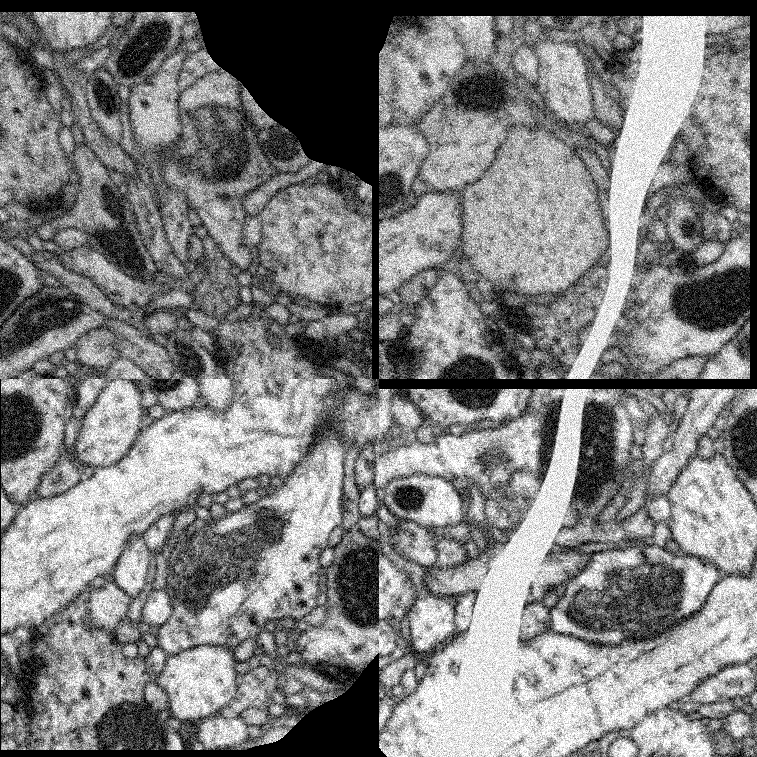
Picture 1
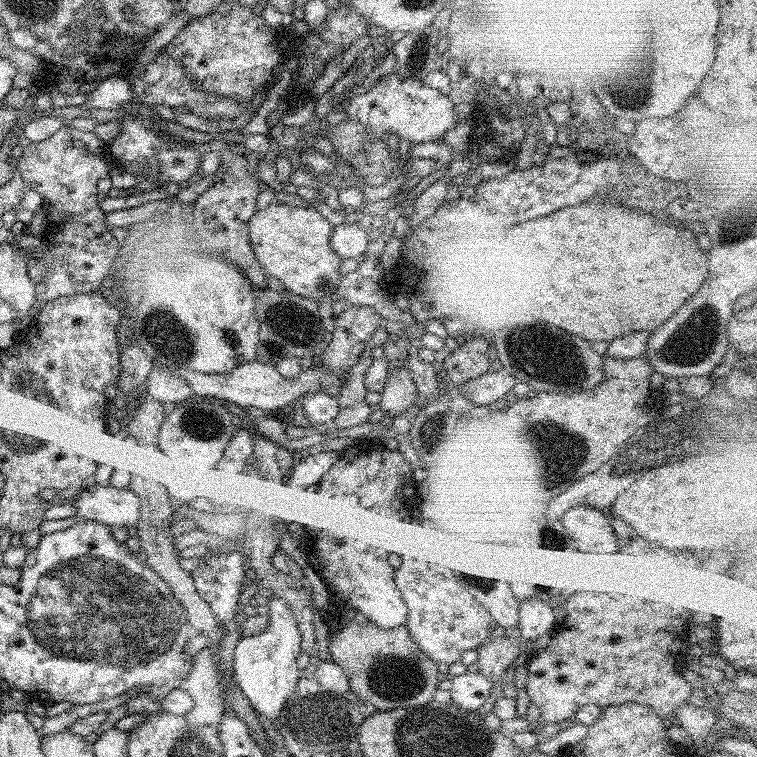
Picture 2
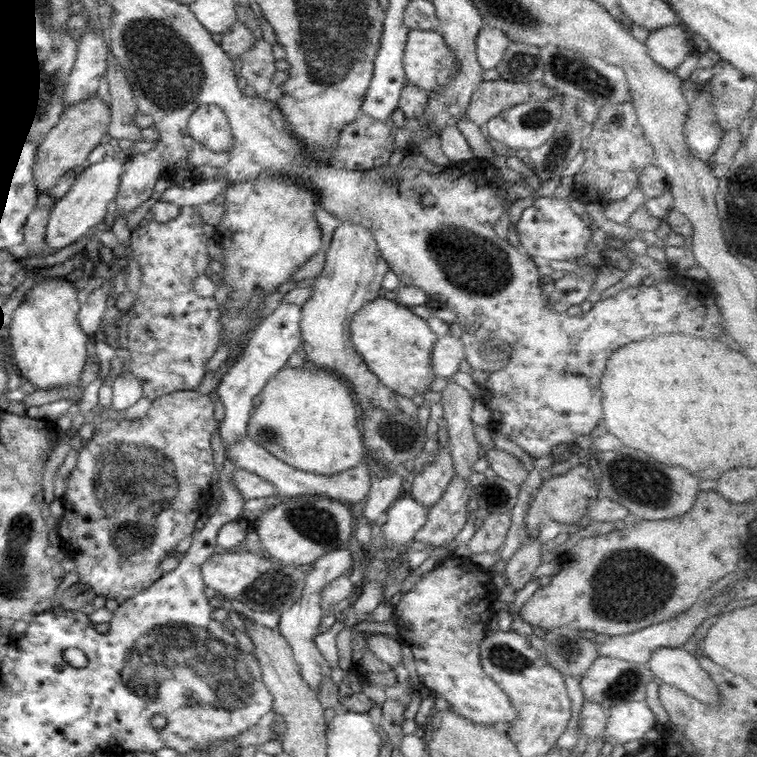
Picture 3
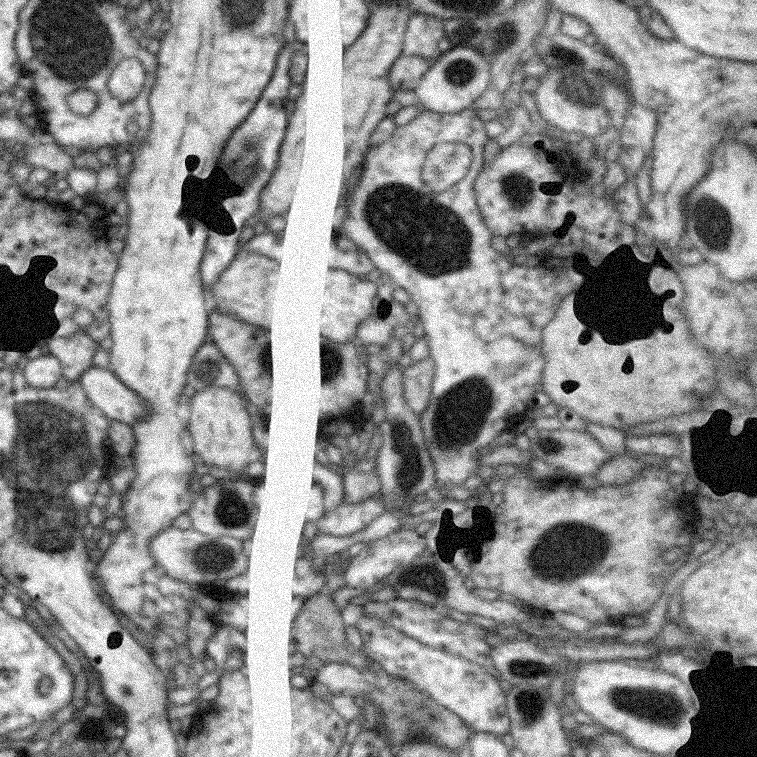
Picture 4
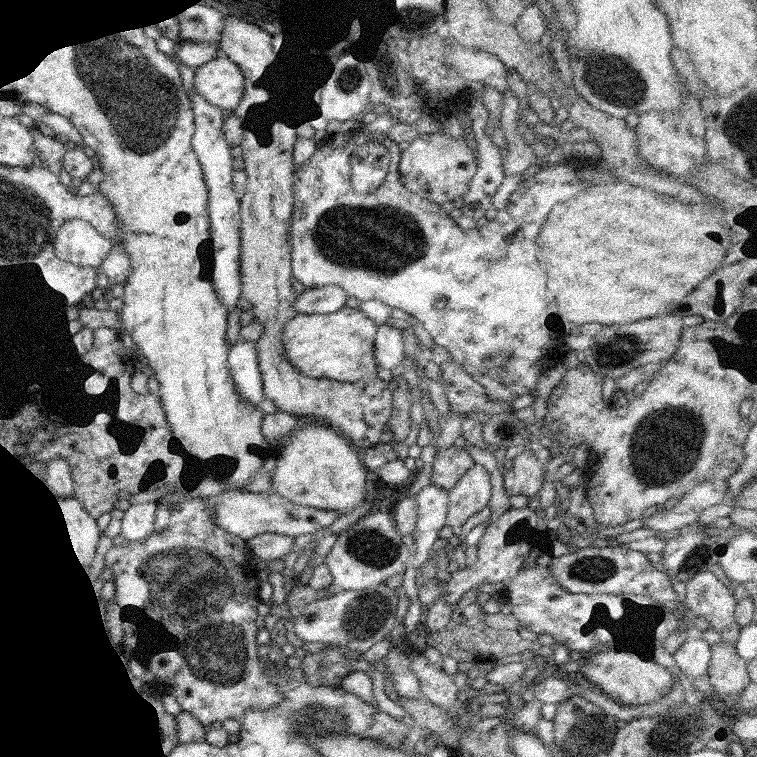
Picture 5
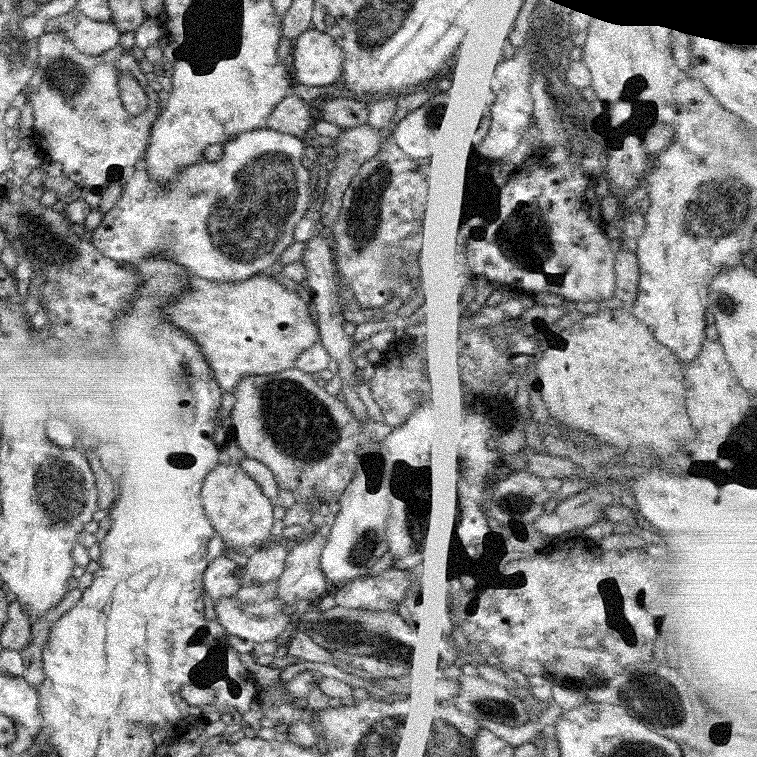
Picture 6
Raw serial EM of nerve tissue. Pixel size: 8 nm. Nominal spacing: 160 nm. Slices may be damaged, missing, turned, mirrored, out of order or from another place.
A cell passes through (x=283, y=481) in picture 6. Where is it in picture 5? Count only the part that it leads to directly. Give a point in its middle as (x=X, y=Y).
(x=359, y=412)

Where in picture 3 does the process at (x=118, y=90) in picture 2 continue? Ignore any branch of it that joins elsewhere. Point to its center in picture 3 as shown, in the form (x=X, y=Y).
(x=211, y=189)

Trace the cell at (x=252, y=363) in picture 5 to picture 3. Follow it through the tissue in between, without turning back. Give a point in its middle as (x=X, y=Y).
(x=270, y=345)

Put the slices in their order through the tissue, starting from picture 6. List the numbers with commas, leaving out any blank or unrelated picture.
6, 1, 4, 5, 3, 2

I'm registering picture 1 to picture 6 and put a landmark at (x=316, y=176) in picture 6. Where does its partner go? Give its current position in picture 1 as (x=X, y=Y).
(x=566, y=573)

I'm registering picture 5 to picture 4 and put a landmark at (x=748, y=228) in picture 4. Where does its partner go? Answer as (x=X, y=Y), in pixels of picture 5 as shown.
(x=667, y=78)

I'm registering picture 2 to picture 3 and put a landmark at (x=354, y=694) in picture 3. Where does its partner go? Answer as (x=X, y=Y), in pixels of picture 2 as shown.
(x=265, y=621)

